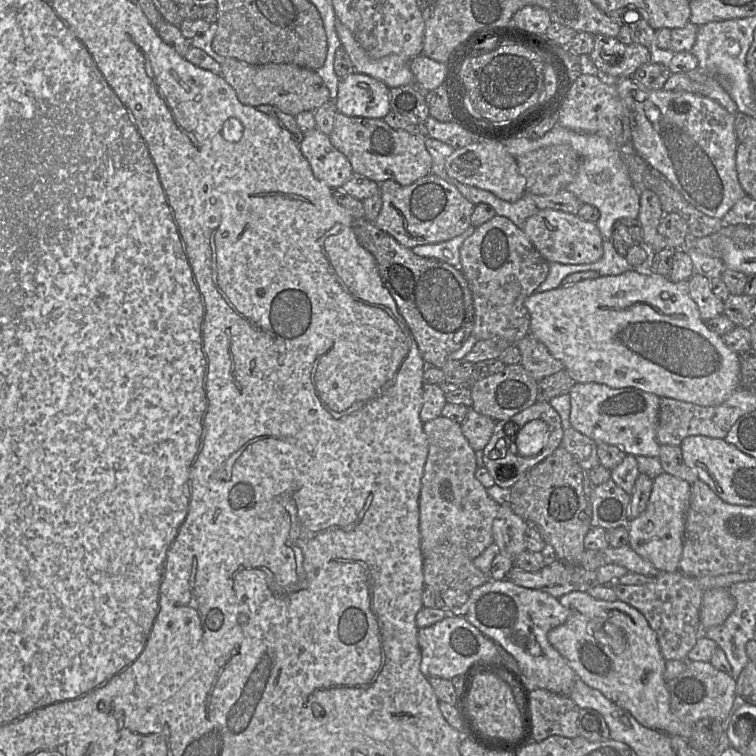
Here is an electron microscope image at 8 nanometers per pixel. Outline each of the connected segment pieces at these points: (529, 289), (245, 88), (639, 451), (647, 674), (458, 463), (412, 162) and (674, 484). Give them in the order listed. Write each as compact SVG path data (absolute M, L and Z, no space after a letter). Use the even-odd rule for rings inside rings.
M496 214L464 240L460 259L460 270L473 299L474 327L471 335L477 341L502 338L511 344L525 337L530 328L525 300L548 276L549 262L535 249L524 231L507 217Z
M225 58L221 65L222 77L235 90L245 105L268 104L286 114L297 116L303 111L315 111L330 99L329 89L315 70L295 64L251 65L235 58Z
M574 383L570 389L571 426L596 443L607 443L620 447L633 456L658 457L660 445L656 440L656 429L660 398L633 387L611 388L604 384Z
M572 591L560 598L567 611L566 621L548 632L550 644L565 658L578 678L588 686L602 692L609 700L633 715L642 725L668 734L689 739L693 725L679 720L670 706L670 693L664 678L666 660L661 654L656 632L650 627L644 615L633 606L620 601L598 600L585 591ZM606 623L620 628L626 639L626 648L621 653L611 649L610 637L603 630Z
M443 415L432 419L428 422L423 423L423 430L428 438L429 451L424 466L424 474L421 480L421 491L419 496L419 513L420 513L420 534L421 534L421 552L423 555L428 555L430 550L432 550L439 543L451 543L463 550L470 559L475 559L479 556L489 545L491 545L493 540L492 526L493 521L496 518L500 504L494 501L489 494L487 489L477 480L475 477L475 471L477 469L475 451L470 446L468 440L462 433L461 425Z
M337 111L329 138L334 147L350 161L354 173L361 174L379 184L391 179L406 186L431 173L432 157L425 146L426 137L402 129L393 129L382 118L347 116Z
M669 473L653 479L646 509L627 522L629 546L659 572L677 571L683 550L685 516L689 505L691 484Z

